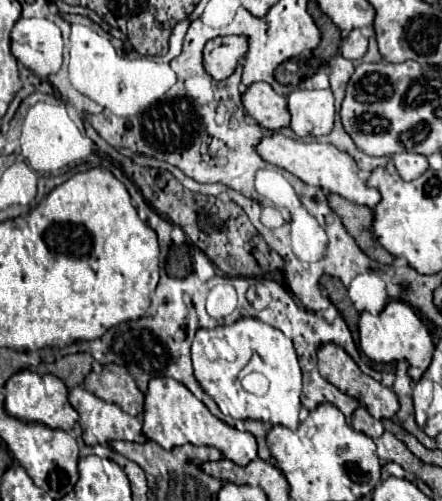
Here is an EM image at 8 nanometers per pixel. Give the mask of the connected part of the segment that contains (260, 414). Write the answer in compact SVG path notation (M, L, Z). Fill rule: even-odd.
M241 317L231 325L199 329L191 353L197 381L215 399L223 415L241 421L267 421L289 429L299 425L301 369L291 339L279 329L255 317Z

